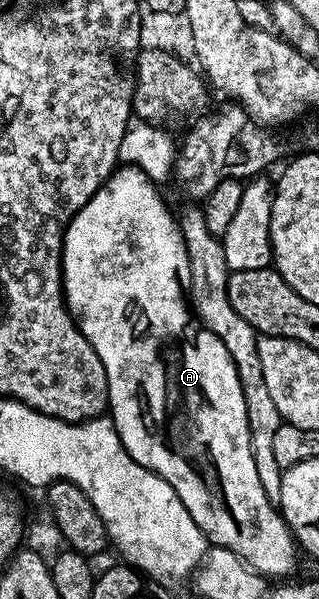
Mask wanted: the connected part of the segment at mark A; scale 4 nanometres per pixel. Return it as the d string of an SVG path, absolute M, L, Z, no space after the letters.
M123 165L112 172L99 190L91 196L89 203L85 203L85 207L76 211L70 223L67 224L67 228L63 230L63 300L67 303L67 310L75 318L75 324L85 335L85 339L91 344L93 351L97 351L97 359L101 359L101 363L105 367L105 375L109 383L109 395L107 396L109 416L115 423L115 430L119 433L125 451L129 451L131 458L137 463L141 463L141 467L153 471L158 477L165 479L165 483L169 483L169 487L173 487L173 491L177 491L181 503L185 503L185 511L189 511L189 515L193 515L193 523L197 523L197 527L201 527L201 531L212 546L233 551L256 573L262 573L264 578L290 578L287 576L295 569L296 540L292 537L291 529L284 521L276 502L267 498L265 487L261 487L261 479L257 479L257 463L253 463L253 451L251 450L251 428L245 411L245 395L241 391L241 379L237 375L237 367L233 363L229 351L225 351L225 343L221 343L221 339L217 339L217 335L206 331L200 332L201 335L196 339L195 345L190 345L183 338L183 332L187 329L189 305L185 300L184 282L183 285L179 282L179 276L183 279L189 278L187 252L176 214L171 214L167 210L162 195L155 189L158 188L137 166Z

